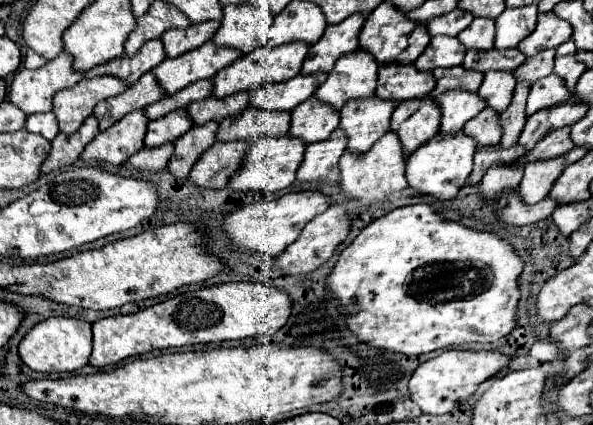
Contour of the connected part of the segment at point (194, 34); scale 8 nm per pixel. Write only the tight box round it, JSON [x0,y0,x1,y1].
[161,21,221,57]

